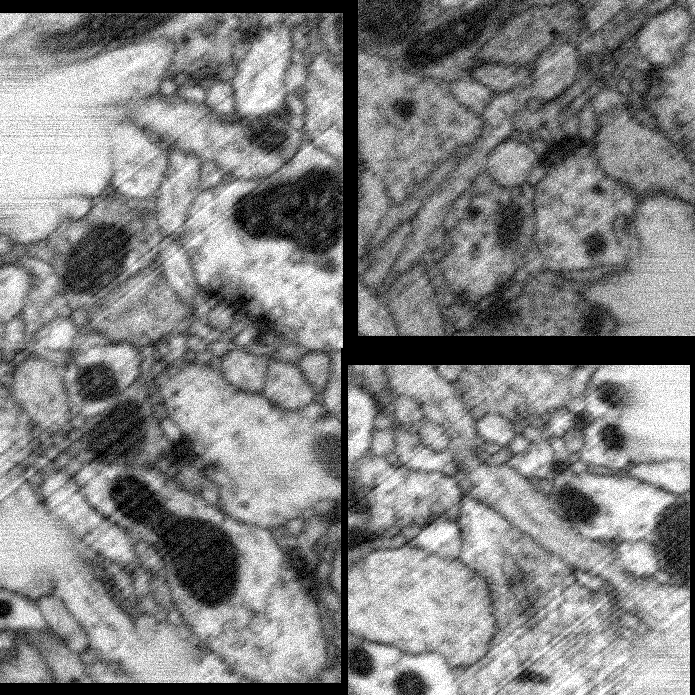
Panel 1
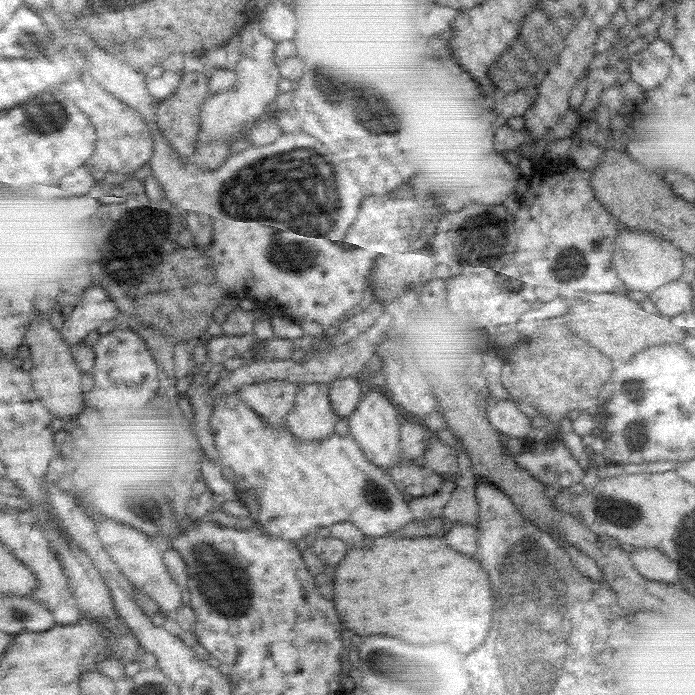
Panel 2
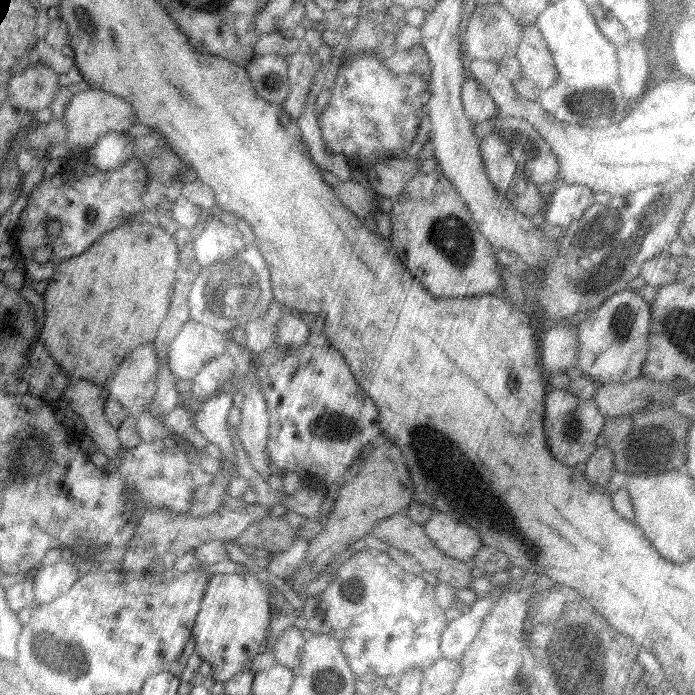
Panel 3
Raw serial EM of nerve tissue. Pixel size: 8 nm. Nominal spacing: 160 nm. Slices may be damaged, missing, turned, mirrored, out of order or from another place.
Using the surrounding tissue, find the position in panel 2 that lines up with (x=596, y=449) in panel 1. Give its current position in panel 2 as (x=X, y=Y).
(x=616, y=447)

